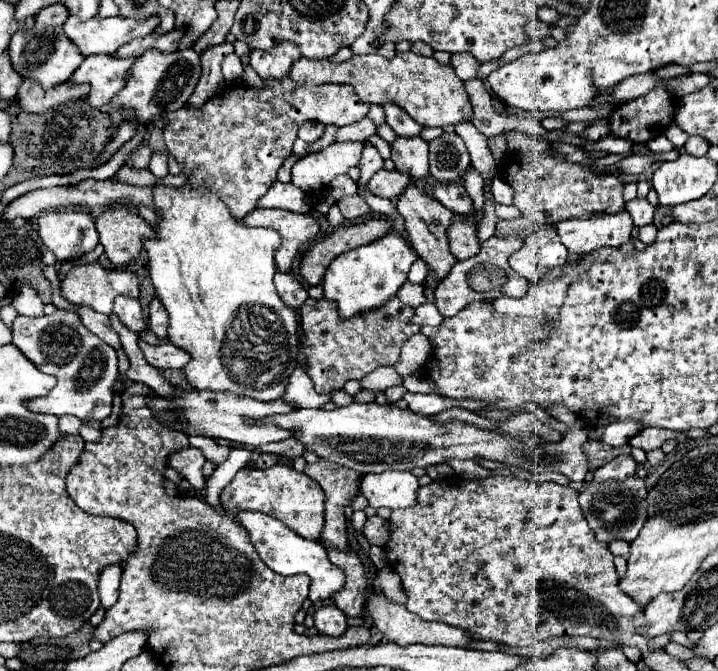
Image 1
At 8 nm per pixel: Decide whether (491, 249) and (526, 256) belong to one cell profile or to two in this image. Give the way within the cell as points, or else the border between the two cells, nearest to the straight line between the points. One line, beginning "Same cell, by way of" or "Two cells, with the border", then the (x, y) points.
Two cells, with the border (523, 239), (522, 248), (511, 255), (508, 264), (510, 264), (516, 274), (526, 279), (529, 284)

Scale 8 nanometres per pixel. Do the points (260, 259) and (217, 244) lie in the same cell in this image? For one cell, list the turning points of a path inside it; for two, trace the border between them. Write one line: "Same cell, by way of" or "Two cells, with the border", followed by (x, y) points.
Same cell, by way of (239, 246)

